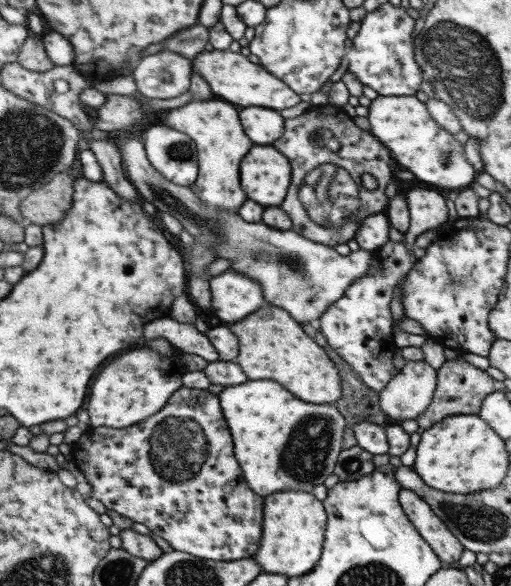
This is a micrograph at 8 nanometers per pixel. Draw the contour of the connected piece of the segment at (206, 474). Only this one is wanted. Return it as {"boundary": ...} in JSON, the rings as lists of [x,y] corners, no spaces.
{"boundary":[[[182,386],[168,399],[166,406],[150,416],[144,422],[138,422],[124,429],[110,427],[92,427],[90,426],[76,443],[71,444],[73,453],[72,461],[85,474],[88,484],[92,487],[91,497],[100,500],[106,508],[130,518],[133,522],[145,524],[151,534],[164,538],[173,550],[185,552],[201,559],[215,561],[231,561],[248,558],[253,556],[260,548],[262,538],[262,514],[263,514],[263,497],[256,494],[244,478],[236,458],[234,458],[234,446],[232,446],[232,436],[228,432],[226,420],[222,416],[222,408],[218,402],[218,396],[202,388],[188,388]]]}

